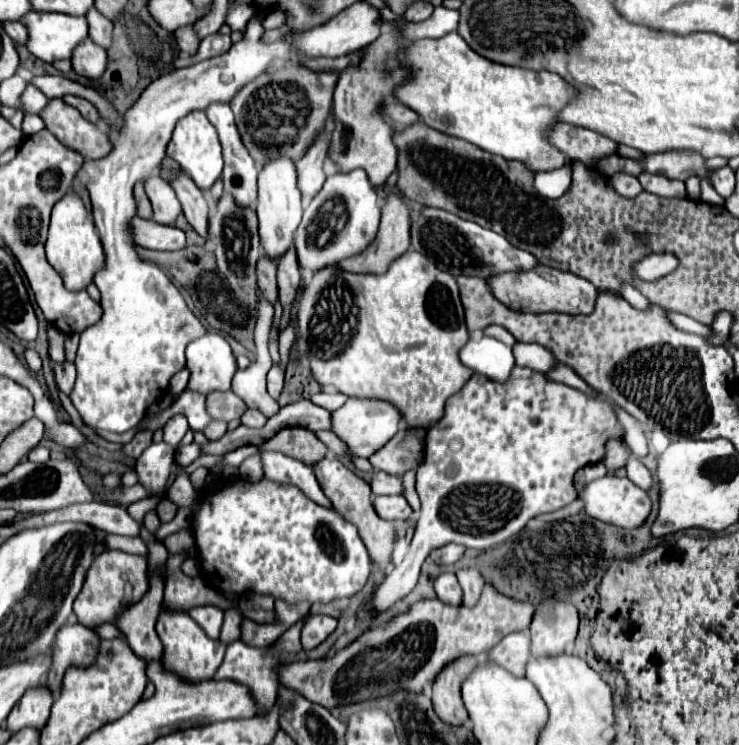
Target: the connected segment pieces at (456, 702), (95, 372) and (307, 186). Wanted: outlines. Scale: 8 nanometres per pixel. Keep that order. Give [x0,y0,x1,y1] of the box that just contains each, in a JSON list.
[[432,655,478,725],[70,1,380,433],[296,113,334,199]]

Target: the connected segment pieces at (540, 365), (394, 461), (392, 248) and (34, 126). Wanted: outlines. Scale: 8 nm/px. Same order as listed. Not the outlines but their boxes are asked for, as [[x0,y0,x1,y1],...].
[[514,343,558,373],[370,429,426,475],[338,193,412,273],[22,115,44,135]]

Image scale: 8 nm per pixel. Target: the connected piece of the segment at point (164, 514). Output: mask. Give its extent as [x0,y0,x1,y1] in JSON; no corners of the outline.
[156,499,176,523]

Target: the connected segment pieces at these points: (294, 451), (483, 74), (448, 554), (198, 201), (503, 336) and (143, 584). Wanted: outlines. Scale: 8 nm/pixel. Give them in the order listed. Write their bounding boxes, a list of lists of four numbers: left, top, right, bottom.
[[262,427,328,465],[396,33,578,173],[430,545,466,565],[170,173,208,237],[484,325,516,347],[74,549,150,629]]

